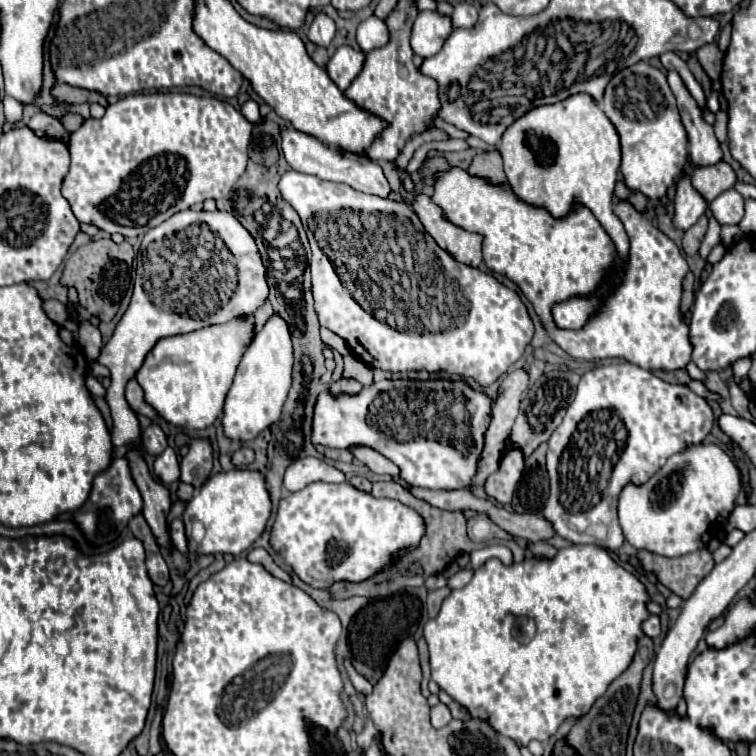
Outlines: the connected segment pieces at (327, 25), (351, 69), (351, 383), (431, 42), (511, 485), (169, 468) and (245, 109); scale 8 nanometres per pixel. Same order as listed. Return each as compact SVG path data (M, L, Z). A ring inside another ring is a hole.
M318 13L314 23L310 25L308 31L308 39L316 45L316 47L328 47L332 37L334 37L336 29L334 29L334 21L330 17L326 17L324 13Z
M344 45L338 47L338 51L328 61L326 73L344 91L356 79L358 71L362 71L362 63L364 63L364 53Z
M340 375L340 379L336 379L332 383L332 391L334 393L338 393L338 391L360 391L360 389L362 389L360 381L356 381L352 377L344 377L344 375Z
M422 11L412 23L410 47L416 55L428 59L442 49L450 31L452 31L450 17L438 15L434 11Z
M510 451L508 455L502 457L500 469L486 479L486 493L502 505L510 503L512 493L516 489L516 483L522 475L522 469L524 469L522 453L520 451Z
M166 447L166 451L162 455L156 457L154 461L154 473L164 481L164 483L172 483L178 481L178 459L172 447Z
M246 101L246 103L240 107L240 111L242 111L242 115L244 115L248 121L252 121L252 123L256 123L256 121L260 119L258 103L256 103L256 101Z

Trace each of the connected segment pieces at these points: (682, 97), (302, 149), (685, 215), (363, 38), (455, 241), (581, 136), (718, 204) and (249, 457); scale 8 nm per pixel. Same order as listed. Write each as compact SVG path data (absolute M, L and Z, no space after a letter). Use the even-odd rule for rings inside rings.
M670 71L668 73L668 83L670 83L670 89L674 91L674 95L678 99L678 109L680 109L680 115L682 115L682 123L688 131L690 161L696 167L708 167L708 165L720 163L722 161L722 149L720 149L720 143L714 135L714 129L712 129L712 125L704 123L700 107L696 105L696 101L688 93L680 75L676 71Z
M286 125L280 127L280 139L282 139L282 155L292 169L326 179L326 181L350 185L352 189L362 191L362 193L372 193L378 197L390 195L390 185L378 163L370 163L370 159L342 159L342 155L334 155L334 147L328 147L320 139L306 135L294 127L286 127Z
M685 173L678 183L674 199L674 217L672 217L674 229L688 231L704 215L704 211L706 201L702 199L702 195L698 195L698 191L694 191L694 187L690 185L689 174Z
M372 15L358 25L356 39L358 39L358 45L362 47L362 51L368 53L368 51L384 47L388 43L388 27L382 19Z
M416 193L412 197L412 209L420 217L424 229L434 237L434 241L448 251L456 261L466 263L470 267L478 267L482 263L482 235L468 233L466 229L450 223L442 209L432 201L432 197L424 193Z
M572 95L562 103L528 111L506 129L506 135L500 141L500 155L504 159L504 171L512 193L520 201L546 209L554 219L566 217L578 205L588 207L610 235L618 261L624 263L628 259L628 235L612 209L616 175L620 169L620 137L612 121L594 103L594 99L590 99L590 95ZM532 133L542 137L540 149L544 159L540 159L540 155L530 151L526 145L526 137ZM550 153L556 153L556 157ZM528 191L536 195L528 195Z
M728 189L710 203L710 211L720 225L738 225L744 217L744 199L738 191Z
M250 447L238 449L238 451L234 453L234 457L232 457L232 463L234 463L236 467L246 467L246 465L250 465L252 461L254 461L254 451L252 451Z

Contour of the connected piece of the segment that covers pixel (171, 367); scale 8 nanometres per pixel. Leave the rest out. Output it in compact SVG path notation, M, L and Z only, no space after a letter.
M240 315L222 325L208 325L186 335L160 339L136 375L146 401L172 425L186 429L210 427L222 413L226 391L252 339L252 315Z

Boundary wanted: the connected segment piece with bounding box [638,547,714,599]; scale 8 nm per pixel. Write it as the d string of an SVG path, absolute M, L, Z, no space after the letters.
M706 547L676 557L676 559L668 559L668 557L660 557L654 555L650 551L640 551L638 559L642 561L646 571L654 571L656 577L676 595L680 595L682 599L688 599L694 593L694 587L712 571L714 561L712 555L708 553Z

